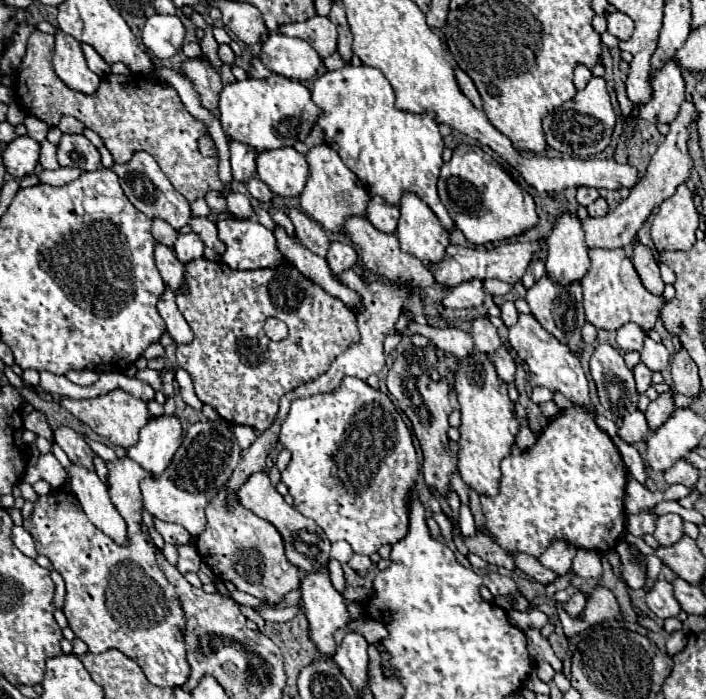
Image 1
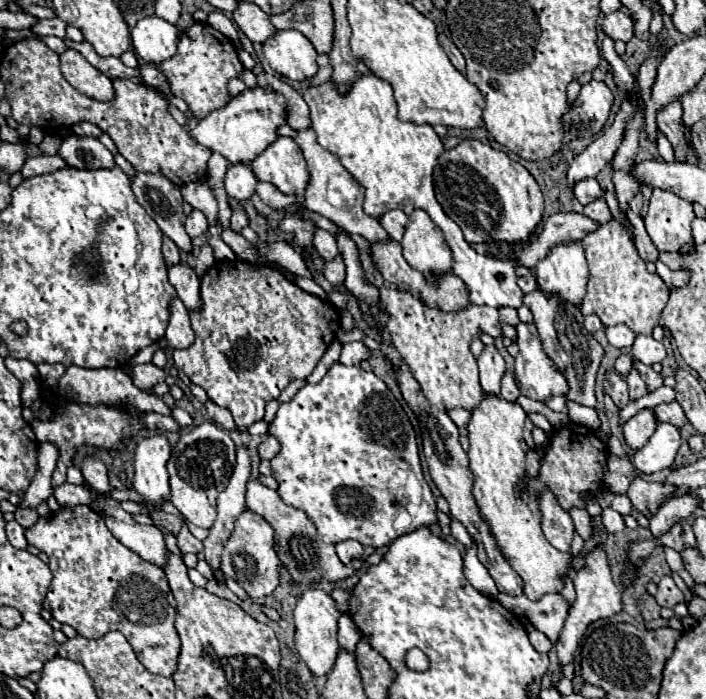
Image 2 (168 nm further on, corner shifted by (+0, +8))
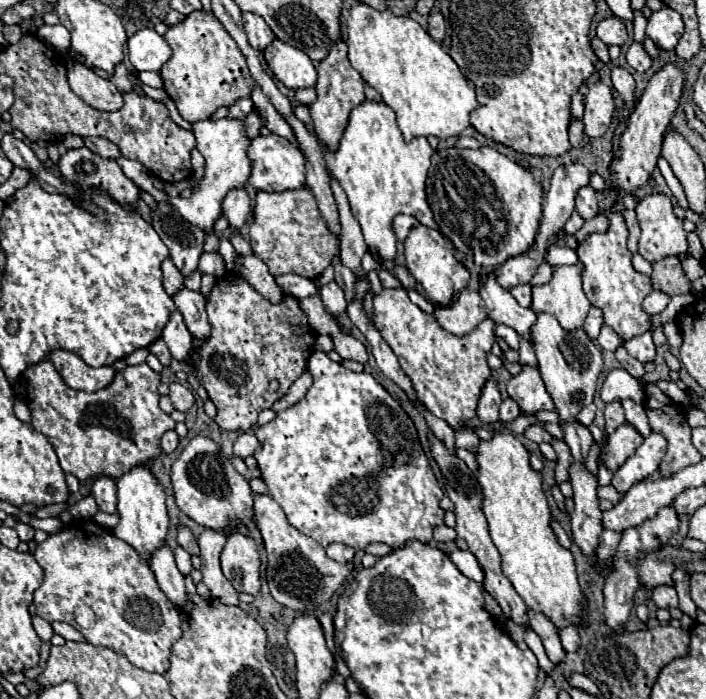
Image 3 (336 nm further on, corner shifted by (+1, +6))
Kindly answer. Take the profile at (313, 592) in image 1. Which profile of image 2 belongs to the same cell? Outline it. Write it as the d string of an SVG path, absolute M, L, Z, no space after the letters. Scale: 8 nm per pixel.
M309 588L303 592L301 600L297 602L295 608L295 646L299 656L307 662L309 670L313 676L325 676L331 672L337 652L339 652L339 642L337 642L337 620L343 616L339 612L335 600L331 598L329 592L323 588Z

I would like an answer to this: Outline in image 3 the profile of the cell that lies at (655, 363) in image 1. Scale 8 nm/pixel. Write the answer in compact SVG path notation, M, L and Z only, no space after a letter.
M650 332L640 334L640 336L624 342L624 348L628 350L630 356L634 356L636 360L640 360L642 364L644 362L652 362L654 356L656 356L656 346L652 342L652 334Z

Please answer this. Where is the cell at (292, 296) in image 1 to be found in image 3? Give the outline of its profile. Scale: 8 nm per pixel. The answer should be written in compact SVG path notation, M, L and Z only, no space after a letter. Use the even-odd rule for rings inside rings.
M238 274L218 280L206 302L206 310L212 336L206 342L194 340L194 346L198 346L196 372L218 408L216 424L228 432L246 432L256 424L258 412L272 408L308 368L316 332L310 328L294 296L286 296L282 304L270 304ZM272 378L280 382L276 392L268 392Z

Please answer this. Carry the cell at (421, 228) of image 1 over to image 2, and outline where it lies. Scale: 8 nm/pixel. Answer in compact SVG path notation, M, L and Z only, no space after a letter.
M413 210L409 214L409 224L405 228L401 246L403 258L415 270L427 276L451 272L451 248L445 244L443 232L433 224L425 210Z

